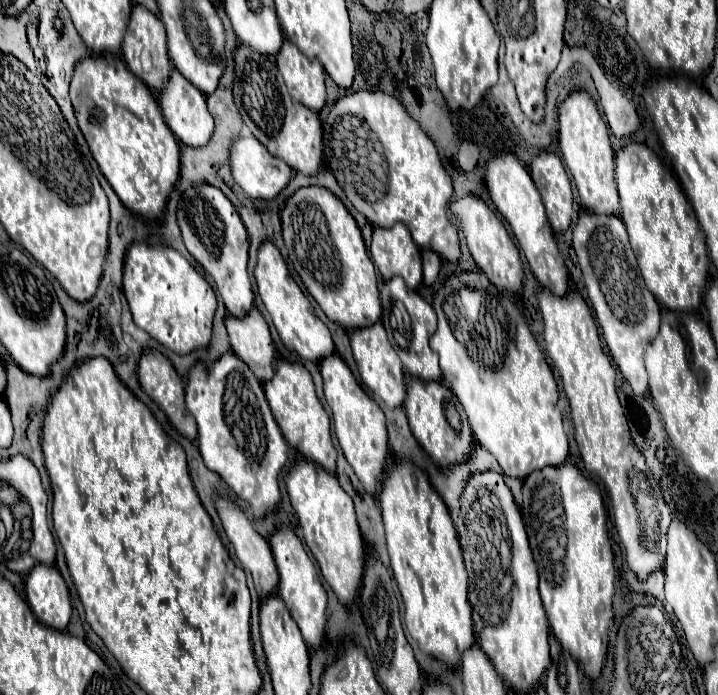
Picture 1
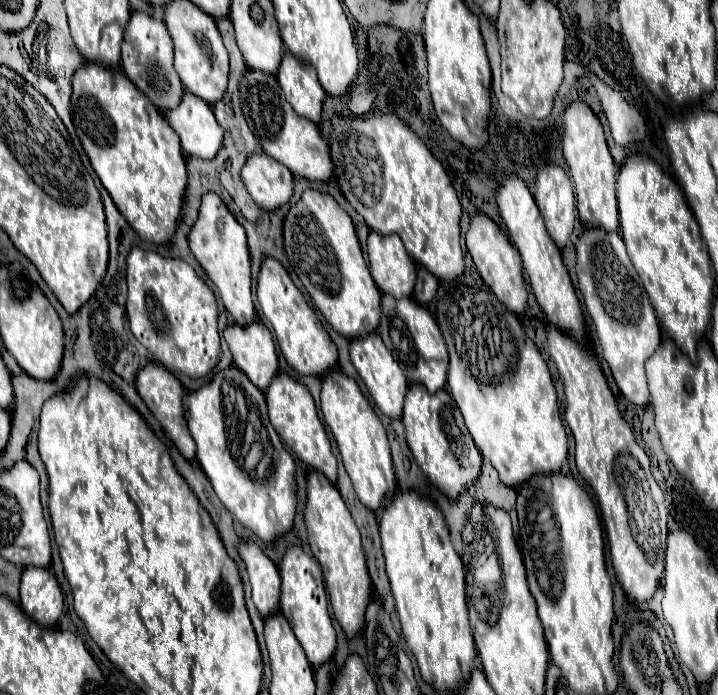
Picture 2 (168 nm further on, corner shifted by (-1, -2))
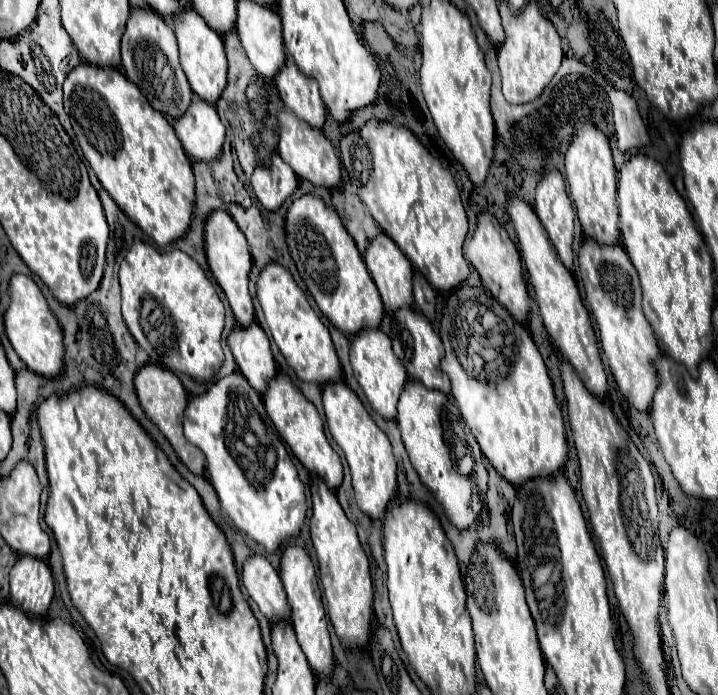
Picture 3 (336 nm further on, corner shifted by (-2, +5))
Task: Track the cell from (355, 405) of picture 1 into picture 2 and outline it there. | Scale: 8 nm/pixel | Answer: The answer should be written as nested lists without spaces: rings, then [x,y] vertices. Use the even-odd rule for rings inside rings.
[[[337,368],[323,376],[321,412],[335,436],[343,466],[353,482],[355,494],[369,510],[377,512],[383,506],[383,500],[395,492],[395,468],[381,420],[373,412],[367,398],[361,394],[359,386]]]

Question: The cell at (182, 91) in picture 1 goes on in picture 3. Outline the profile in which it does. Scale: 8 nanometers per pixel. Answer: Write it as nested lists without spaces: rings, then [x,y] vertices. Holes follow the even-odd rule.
[[[194,95],[190,109],[176,119],[174,129],[184,151],[196,161],[210,161],[218,157],[226,137],[226,129],[216,109],[198,95]]]

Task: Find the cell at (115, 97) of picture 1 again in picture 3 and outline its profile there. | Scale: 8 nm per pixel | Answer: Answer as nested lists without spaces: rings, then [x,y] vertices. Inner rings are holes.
[[[80,63],[64,81],[64,109],[84,157],[118,207],[160,247],[180,239],[192,221],[194,175],[174,127],[114,67]]]

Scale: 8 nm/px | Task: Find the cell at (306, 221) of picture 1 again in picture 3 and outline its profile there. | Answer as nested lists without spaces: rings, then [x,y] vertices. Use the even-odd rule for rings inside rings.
[[[316,195],[294,199],[286,215],[286,241],[310,295],[336,329],[346,335],[354,335],[362,329],[380,325],[386,309],[380,299],[378,287],[372,281],[354,239],[346,231],[334,207],[328,207]]]

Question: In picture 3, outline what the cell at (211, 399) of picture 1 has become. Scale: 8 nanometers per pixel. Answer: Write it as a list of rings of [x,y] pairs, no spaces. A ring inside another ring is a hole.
[[[234,371],[216,381],[206,393],[190,397],[184,411],[184,435],[204,453],[208,479],[220,497],[220,505],[242,533],[264,545],[270,553],[276,551],[284,539],[298,535],[306,519],[304,487],[274,423],[264,409],[262,395],[246,381],[242,373]]]

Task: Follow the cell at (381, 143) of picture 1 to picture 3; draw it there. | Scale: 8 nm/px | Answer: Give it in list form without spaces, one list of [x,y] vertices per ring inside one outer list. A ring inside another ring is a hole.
[[[378,119],[368,121],[358,131],[342,135],[340,155],[350,181],[358,189],[358,197],[410,263],[428,277],[437,291],[448,292],[460,286],[470,271],[462,251],[468,219],[450,171],[428,153],[408,127]],[[370,159],[374,161],[374,169],[370,169]]]

